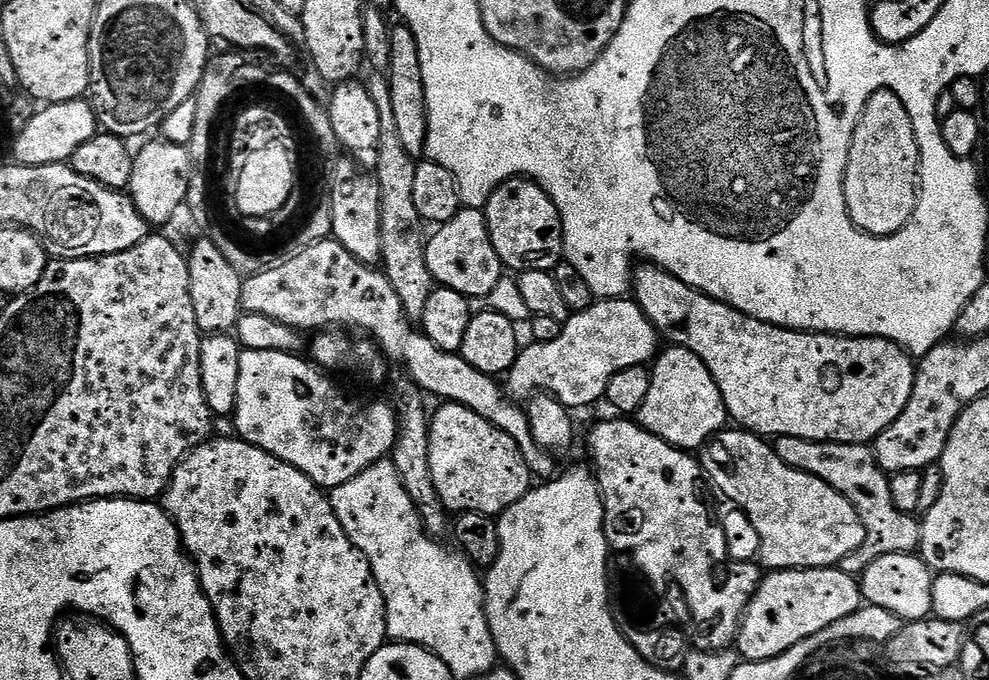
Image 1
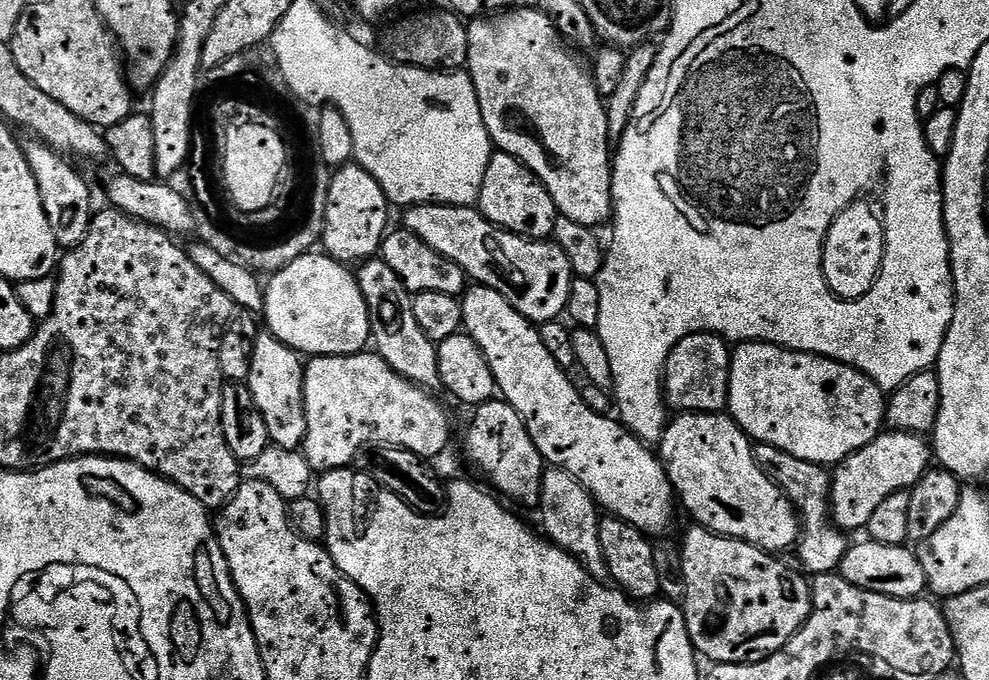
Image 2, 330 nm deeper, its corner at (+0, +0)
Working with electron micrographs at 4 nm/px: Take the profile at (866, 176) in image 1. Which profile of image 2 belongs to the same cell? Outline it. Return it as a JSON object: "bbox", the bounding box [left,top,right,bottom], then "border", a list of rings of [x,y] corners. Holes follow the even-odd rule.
{"bbox":[824,202,884,300],"border":[[[857,202],[844,208],[834,218],[824,236],[824,280],[830,291],[841,300],[860,300],[880,277],[884,261],[884,222],[879,211]]]}

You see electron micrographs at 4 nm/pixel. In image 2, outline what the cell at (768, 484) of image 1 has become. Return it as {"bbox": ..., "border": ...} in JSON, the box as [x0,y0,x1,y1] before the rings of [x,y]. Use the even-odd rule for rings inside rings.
{"bbox":[658,412,802,554],"border":[[[686,412],[675,417],[677,420],[667,425],[664,429],[664,436],[658,441],[658,455],[661,461],[666,462],[668,470],[668,478],[672,481],[672,486],[675,495],[678,497],[682,508],[685,508],[690,515],[693,516],[695,523],[699,527],[706,528],[710,532],[715,532],[717,536],[728,536],[731,540],[745,540],[747,544],[752,544],[756,548],[762,549],[763,552],[771,552],[773,554],[784,554],[787,550],[795,549],[800,534],[802,531],[802,521],[800,513],[790,501],[788,496],[774,483],[771,476],[767,476],[763,470],[758,466],[758,462],[752,453],[754,444],[753,441],[742,431],[737,425],[736,421],[732,419],[731,415],[721,414],[718,412]]]}

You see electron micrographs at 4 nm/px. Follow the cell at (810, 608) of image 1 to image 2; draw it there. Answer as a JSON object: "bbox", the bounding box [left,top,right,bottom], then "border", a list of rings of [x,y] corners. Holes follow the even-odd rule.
{"bbox":[678,526,812,664],"border":[[[692,526],[684,536],[684,545],[678,548],[680,569],[684,572],[685,594],[683,627],[690,634],[697,653],[712,664],[753,664],[772,656],[802,625],[812,612],[812,590],[809,581],[795,567],[787,568],[783,559],[771,552],[763,552],[745,540],[731,540],[717,536],[706,528]]]}

